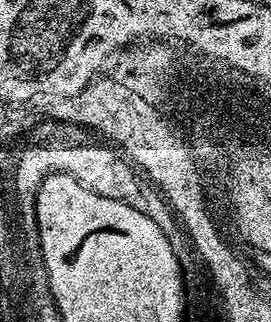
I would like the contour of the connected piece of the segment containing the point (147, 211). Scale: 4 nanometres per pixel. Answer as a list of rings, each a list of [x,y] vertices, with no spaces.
[[[62,118],[41,122],[39,127],[33,132],[34,138],[32,140],[25,140],[20,147],[20,153],[28,156],[34,149],[104,149],[104,153],[112,153],[112,157],[116,157],[116,161],[120,161],[120,165],[124,165],[124,169],[128,169],[128,173],[132,173],[132,181],[136,181],[136,189],[140,189],[140,196],[144,198],[145,208],[141,209],[141,213],[148,218],[153,218],[154,223],[158,224],[160,230],[164,227],[164,223],[170,223],[170,227],[174,227],[180,235],[184,235],[184,239],[188,241],[190,249],[194,247],[193,235],[191,229],[188,227],[188,222],[181,217],[180,209],[173,204],[172,197],[165,192],[164,185],[161,181],[156,180],[152,176],[151,170],[147,170],[142,159],[134,154],[131,149],[122,147],[118,140],[105,137],[103,129],[96,128],[96,125],[87,123],[87,121],[76,121],[76,118]]]

